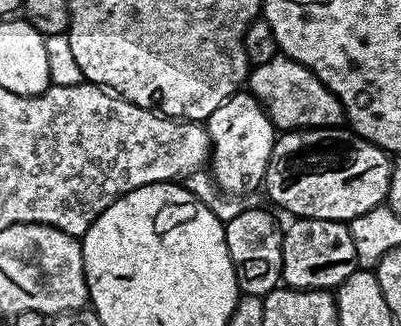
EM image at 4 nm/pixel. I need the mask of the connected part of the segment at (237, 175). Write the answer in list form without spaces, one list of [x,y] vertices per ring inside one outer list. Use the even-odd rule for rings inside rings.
[[[236,92],[213,112],[205,123],[211,141],[209,171],[215,182],[227,194],[251,194],[264,185],[269,156],[275,147],[277,131],[265,108],[250,94]]]

